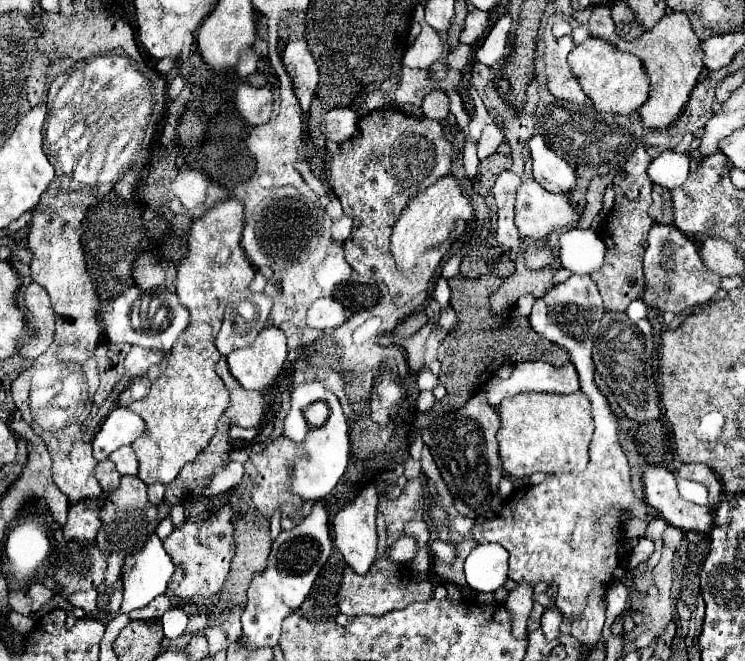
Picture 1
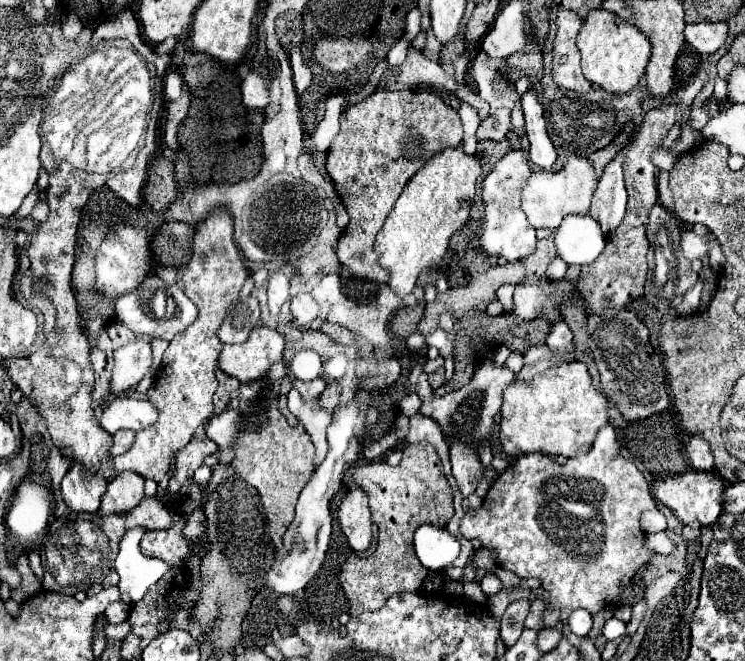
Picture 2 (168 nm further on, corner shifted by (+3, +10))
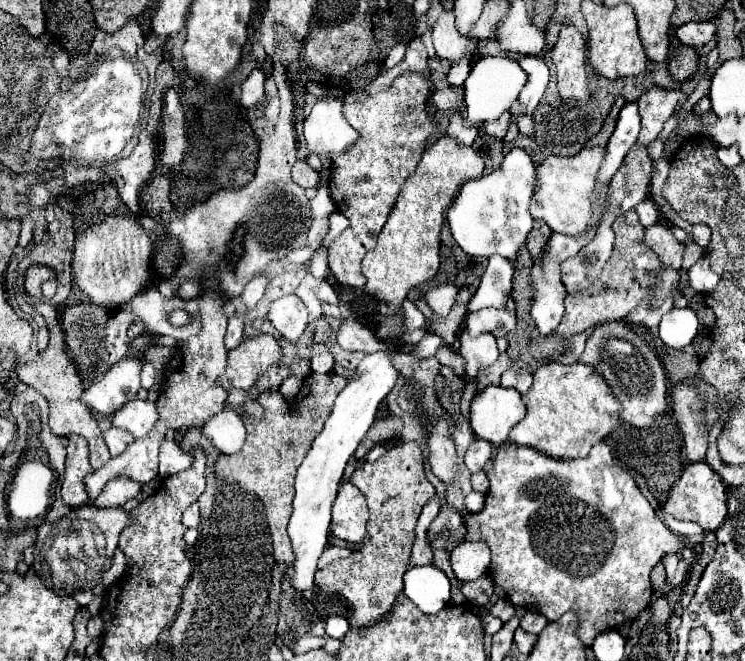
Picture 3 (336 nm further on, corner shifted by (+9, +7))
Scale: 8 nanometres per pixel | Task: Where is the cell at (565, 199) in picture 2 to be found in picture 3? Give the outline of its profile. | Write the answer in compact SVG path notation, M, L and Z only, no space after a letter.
M605 146L583 148L577 156L547 156L537 168L537 188L531 202L531 216L535 220L543 220L551 230L559 230L567 236L579 236L589 228L589 224L597 224L597 200L593 200L593 192L597 186L597 172L601 168L601 160L605 158Z

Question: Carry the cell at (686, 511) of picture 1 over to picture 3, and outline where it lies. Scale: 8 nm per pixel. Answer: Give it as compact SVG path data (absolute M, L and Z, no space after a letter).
M691 462L685 470L681 480L671 488L669 500L665 502L663 510L669 512L671 516L675 516L677 520L691 520L697 522L703 530L713 532L717 530L725 516L727 516L727 492L725 492L725 484L721 480L721 476L709 468L709 464L705 462Z

